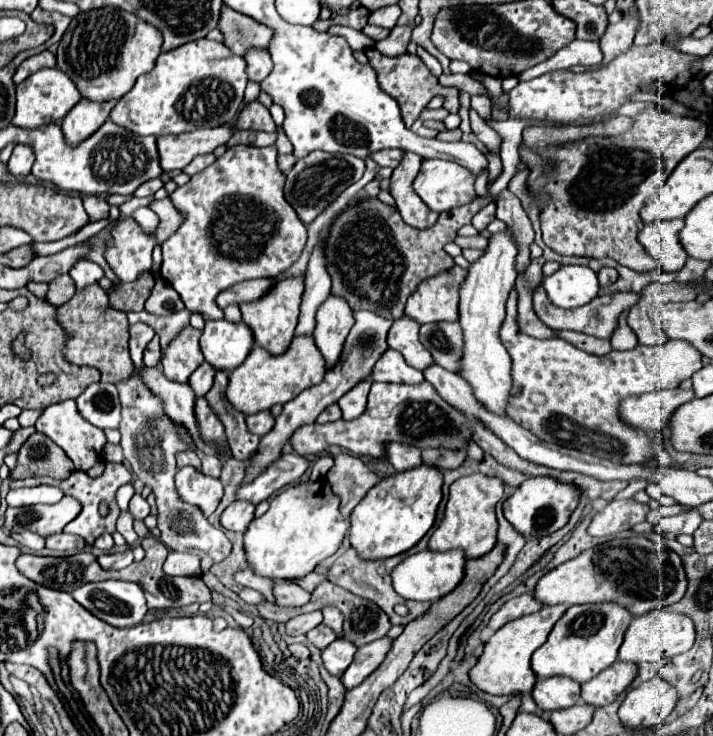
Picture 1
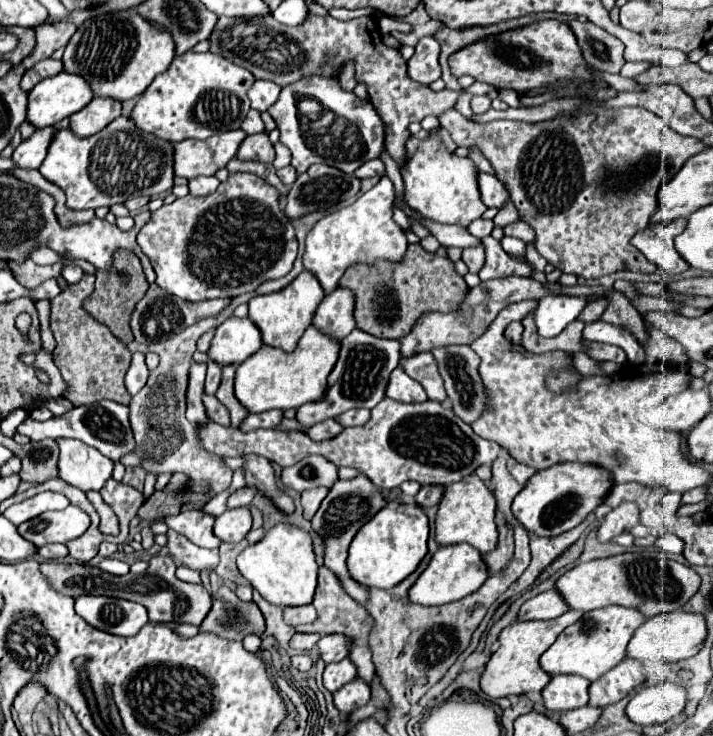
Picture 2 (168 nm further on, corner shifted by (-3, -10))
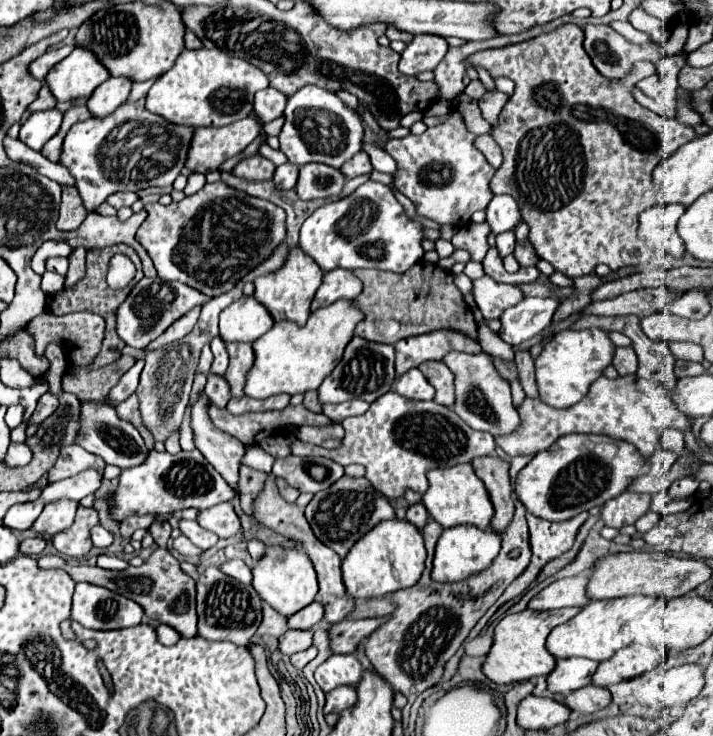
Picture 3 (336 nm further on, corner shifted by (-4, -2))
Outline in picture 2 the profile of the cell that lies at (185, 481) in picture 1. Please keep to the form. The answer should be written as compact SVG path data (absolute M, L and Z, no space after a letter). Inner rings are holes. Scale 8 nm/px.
M191 509L191 511L183 511L175 517L167 517L165 519L167 525L181 533L183 537L187 537L191 543L205 547L205 549L213 549L219 547L221 541L213 535L213 523L215 517L205 515L201 509Z

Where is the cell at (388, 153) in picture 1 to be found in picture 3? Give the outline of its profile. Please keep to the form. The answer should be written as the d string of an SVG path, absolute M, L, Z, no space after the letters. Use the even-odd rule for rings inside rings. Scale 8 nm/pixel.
M364 151L356 153L350 161L346 161L346 163L342 165L342 173L344 173L348 179L358 177L358 175L364 175L364 173L372 173L372 163L370 163L368 153L364 153Z

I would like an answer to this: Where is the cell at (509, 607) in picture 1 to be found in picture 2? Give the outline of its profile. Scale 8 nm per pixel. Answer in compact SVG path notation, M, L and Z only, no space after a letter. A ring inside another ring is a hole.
M551 589L551 591L539 593L537 597L525 601L521 611L519 611L519 621L555 619L555 617L559 617L559 615L563 615L567 611L569 611L569 605L561 597L561 593L557 589Z

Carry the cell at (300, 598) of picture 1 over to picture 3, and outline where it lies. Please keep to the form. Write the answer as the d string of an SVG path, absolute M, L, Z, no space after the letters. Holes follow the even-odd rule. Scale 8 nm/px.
M314 601L314 603L306 605L302 611L290 615L290 617L288 617L288 627L290 627L290 629L310 629L310 627L314 627L322 617L324 617L324 609L322 609L320 603Z

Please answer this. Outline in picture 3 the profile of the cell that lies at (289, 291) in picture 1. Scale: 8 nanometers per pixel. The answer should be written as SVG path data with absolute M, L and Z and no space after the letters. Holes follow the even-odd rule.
M294 247L282 269L278 269L276 273L262 275L262 277L254 279L254 285L256 285L254 297L258 297L258 301L268 309L268 313L272 315L272 319L276 323L292 321L302 327L310 315L310 303L314 299L316 289L322 283L322 275L324 273L318 267L318 263L312 257L308 257L300 247Z

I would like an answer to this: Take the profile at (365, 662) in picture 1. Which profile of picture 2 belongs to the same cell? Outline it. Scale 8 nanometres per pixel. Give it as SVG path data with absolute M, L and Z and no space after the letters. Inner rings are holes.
M357 679L333 693L333 705L337 707L341 717L349 715L357 707L367 705L369 699L371 699L371 689L367 683L363 683L363 679Z

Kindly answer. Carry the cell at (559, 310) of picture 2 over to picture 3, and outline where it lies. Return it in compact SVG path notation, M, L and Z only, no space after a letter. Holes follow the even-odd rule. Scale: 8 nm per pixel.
M526 297L500 317L502 327L498 335L510 345L520 345L546 329L558 307L558 299Z

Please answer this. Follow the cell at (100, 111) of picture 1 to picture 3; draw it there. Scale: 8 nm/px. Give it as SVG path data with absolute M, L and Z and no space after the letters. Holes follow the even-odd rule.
M110 77L106 83L102 83L102 87L98 87L98 91L94 91L94 95L86 101L86 107L92 117L102 119L116 111L122 103L126 103L130 87L130 79L124 77Z

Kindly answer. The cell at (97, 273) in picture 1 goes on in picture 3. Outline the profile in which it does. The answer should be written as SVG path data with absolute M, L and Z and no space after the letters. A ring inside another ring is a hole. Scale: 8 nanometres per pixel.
M66 257L48 259L46 269L48 269L48 271L56 271L56 273L60 273L60 275L66 275L66 271L68 271L68 259L66 259Z

